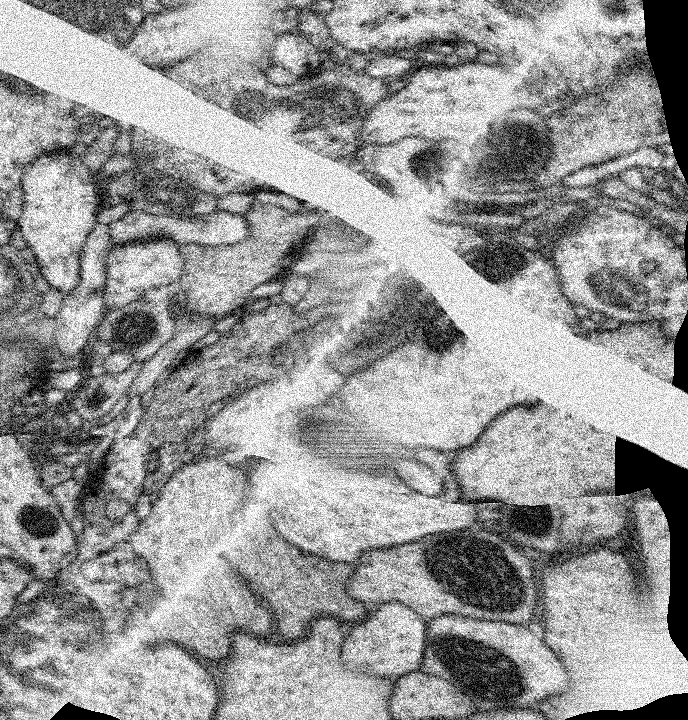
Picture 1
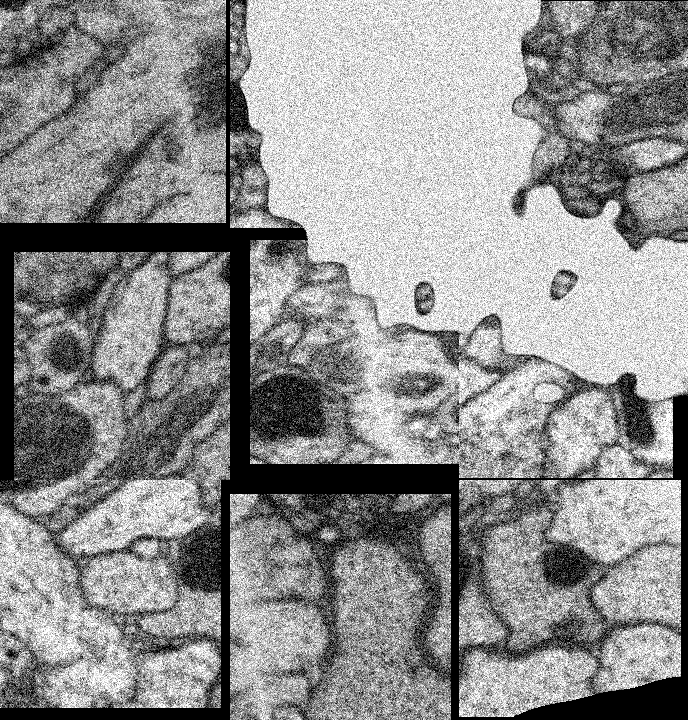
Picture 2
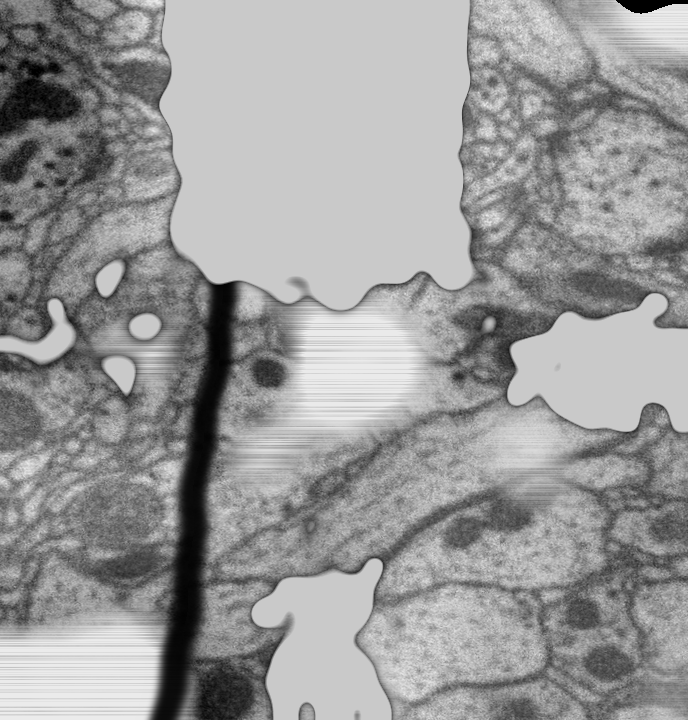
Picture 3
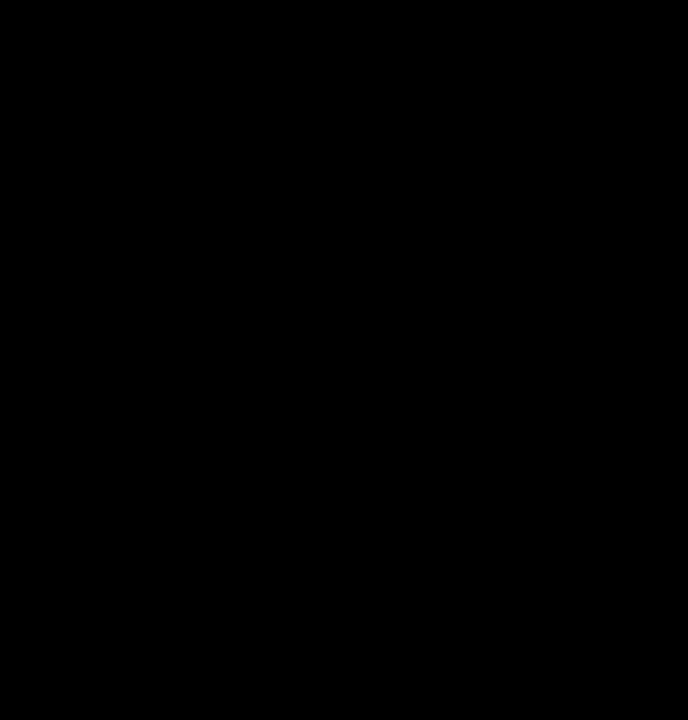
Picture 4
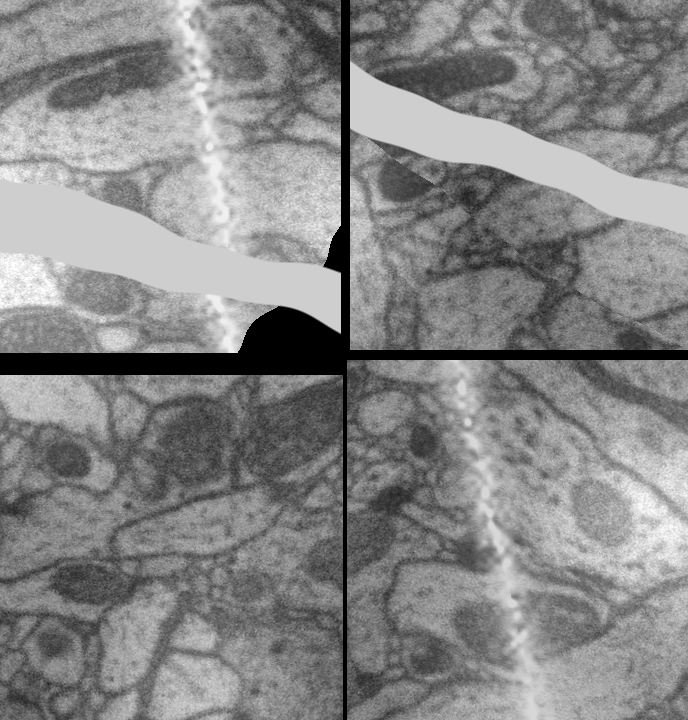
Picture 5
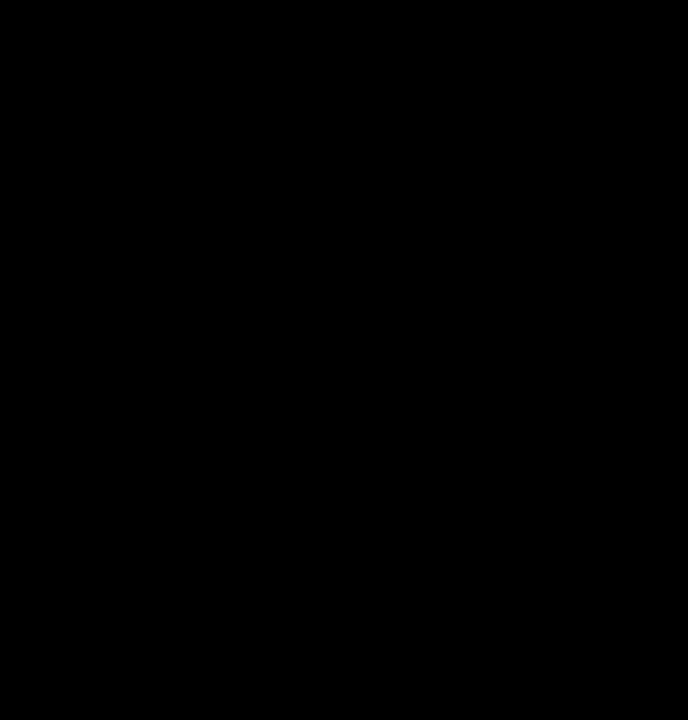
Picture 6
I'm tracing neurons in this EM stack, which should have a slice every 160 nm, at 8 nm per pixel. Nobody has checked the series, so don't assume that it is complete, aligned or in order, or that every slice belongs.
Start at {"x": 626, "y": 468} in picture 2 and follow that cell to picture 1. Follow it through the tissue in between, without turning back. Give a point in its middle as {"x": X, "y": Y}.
{"x": 223, "y": 229}

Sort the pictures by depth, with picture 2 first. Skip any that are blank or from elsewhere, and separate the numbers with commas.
2, 3, 5, 1

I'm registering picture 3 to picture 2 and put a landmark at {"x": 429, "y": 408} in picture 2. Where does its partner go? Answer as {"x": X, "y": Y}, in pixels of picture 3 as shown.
{"x": 466, "y": 343}

